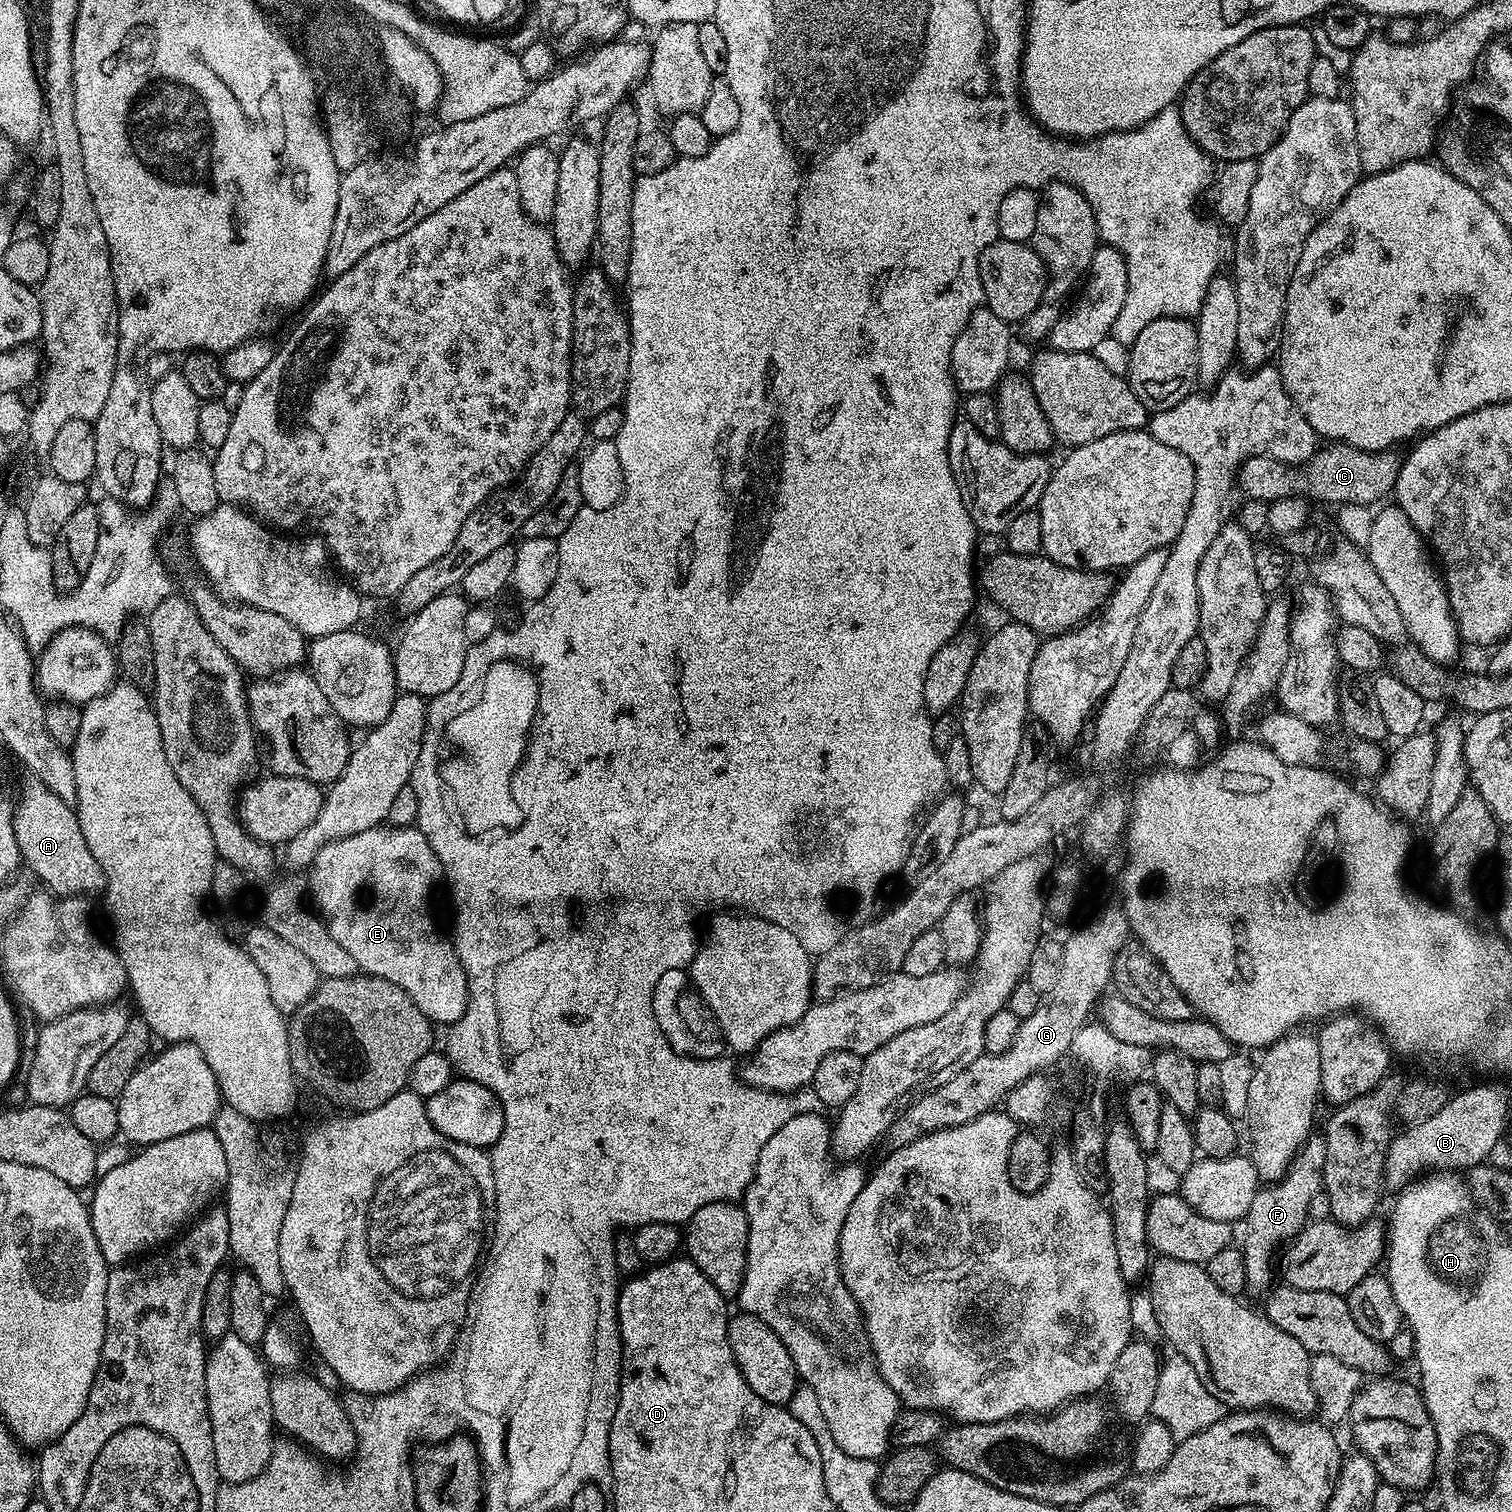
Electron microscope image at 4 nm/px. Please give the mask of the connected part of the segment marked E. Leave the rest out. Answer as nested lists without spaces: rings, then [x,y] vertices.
[[[381,826],[379,828],[371,828],[370,830],[362,830],[362,834],[350,834],[350,838],[342,838],[322,846],[318,850],[318,854],[314,858],[307,876],[308,884],[312,887],[312,896],[316,899],[317,905],[315,904],[315,907],[318,909],[324,923],[328,925],[328,932],[354,957],[356,967],[361,973],[377,976],[386,982],[394,982],[394,986],[406,990],[410,1002],[414,1002],[414,1006],[418,1006],[418,1010],[422,1010],[422,1014],[428,1020],[431,1020],[433,1025],[440,1026],[440,1024],[444,1024],[443,1026],[451,1026],[458,1023],[468,1005],[468,979],[466,978],[466,970],[456,953],[455,943],[449,937],[447,940],[436,929],[436,924],[432,921],[431,914],[428,913],[427,896],[431,894],[432,887],[436,884],[436,879],[441,879],[442,869],[438,858],[434,854],[434,850],[430,846],[430,842],[426,838],[426,834],[422,834],[420,829],[415,826],[406,828]]]

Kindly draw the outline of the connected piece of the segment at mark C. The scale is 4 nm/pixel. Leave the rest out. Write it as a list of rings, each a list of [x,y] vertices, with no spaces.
[[[1332,442],[1324,447],[1321,447],[1303,466],[1288,464],[1285,460],[1278,460],[1268,454],[1246,457],[1239,463],[1238,471],[1240,488],[1245,492],[1243,495],[1249,500],[1271,502],[1303,494],[1305,497],[1313,496],[1316,500],[1325,500],[1326,503],[1332,504],[1331,506],[1341,504],[1376,506],[1381,503],[1379,500],[1383,496],[1393,495],[1402,463],[1399,451],[1360,452],[1354,446],[1339,442]]]

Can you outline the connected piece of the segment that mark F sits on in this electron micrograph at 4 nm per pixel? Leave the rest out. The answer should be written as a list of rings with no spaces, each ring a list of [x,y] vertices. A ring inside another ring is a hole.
[[[1313,1134],[1300,1147],[1299,1154],[1290,1162],[1284,1177],[1271,1186],[1261,1187],[1254,1202],[1250,1202],[1246,1217],[1248,1233],[1244,1236],[1242,1251],[1246,1262],[1248,1288],[1251,1291],[1264,1294],[1273,1287],[1274,1257],[1281,1251],[1282,1246],[1287,1245],[1288,1241],[1294,1239],[1304,1229],[1305,1224],[1309,1223],[1310,1198],[1314,1198],[1314,1194],[1323,1189],[1325,1166],[1326,1142],[1323,1135]]]

